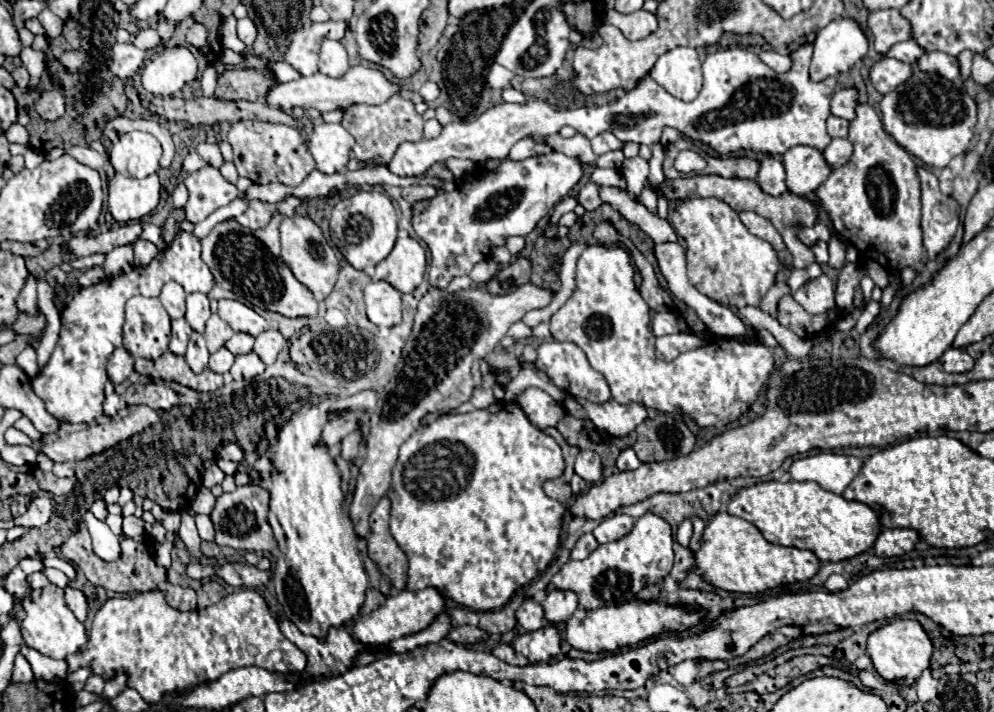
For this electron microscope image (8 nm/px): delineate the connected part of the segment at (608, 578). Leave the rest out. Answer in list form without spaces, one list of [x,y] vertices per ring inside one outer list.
[[[648,511],[636,519],[632,531],[622,539],[600,545],[582,561],[566,561],[566,565],[554,575],[552,583],[548,585],[548,591],[574,591],[580,599],[580,607],[584,609],[624,605],[628,601],[634,601],[640,589],[660,583],[670,573],[672,565],[672,527],[656,513]]]

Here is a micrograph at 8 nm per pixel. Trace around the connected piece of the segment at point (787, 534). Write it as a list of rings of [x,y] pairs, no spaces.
[[[762,481],[752,487],[742,487],[728,501],[728,513],[756,525],[766,541],[784,547],[808,549],[820,561],[844,561],[868,551],[882,529],[874,509],[824,491],[814,481]]]

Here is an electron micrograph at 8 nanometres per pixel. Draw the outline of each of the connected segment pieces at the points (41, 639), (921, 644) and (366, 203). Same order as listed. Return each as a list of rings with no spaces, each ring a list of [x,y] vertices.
[[[48,585],[44,589],[32,591],[26,599],[22,599],[26,617],[22,621],[22,635],[24,641],[40,651],[42,655],[48,655],[52,659],[66,659],[70,653],[76,653],[84,647],[86,639],[86,629],[84,623],[80,623],[70,607],[64,601],[64,589],[56,585]]]
[[[896,619],[892,623],[886,623],[884,627],[878,627],[868,637],[868,655],[876,667],[876,671],[886,681],[900,681],[908,677],[908,683],[914,683],[924,669],[930,665],[932,655],[932,643],[922,625],[916,619]]]
[[[356,191],[354,195],[344,197],[334,205],[330,219],[330,237],[354,269],[374,267],[392,251],[396,243],[396,223],[396,209],[388,195],[380,191]]]

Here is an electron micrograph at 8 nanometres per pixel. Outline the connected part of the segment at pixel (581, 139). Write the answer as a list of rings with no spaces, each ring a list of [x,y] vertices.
[[[556,133],[556,135],[550,135],[550,137],[546,137],[546,139],[538,139],[538,141],[546,141],[546,143],[552,147],[552,151],[560,151],[560,153],[570,155],[570,157],[596,159],[596,155],[594,155],[594,151],[592,151],[592,147],[590,147],[590,141],[588,141],[584,135],[580,135],[580,133],[576,133],[576,135],[570,137],[570,139],[564,139],[564,137],[560,137],[560,135]]]

